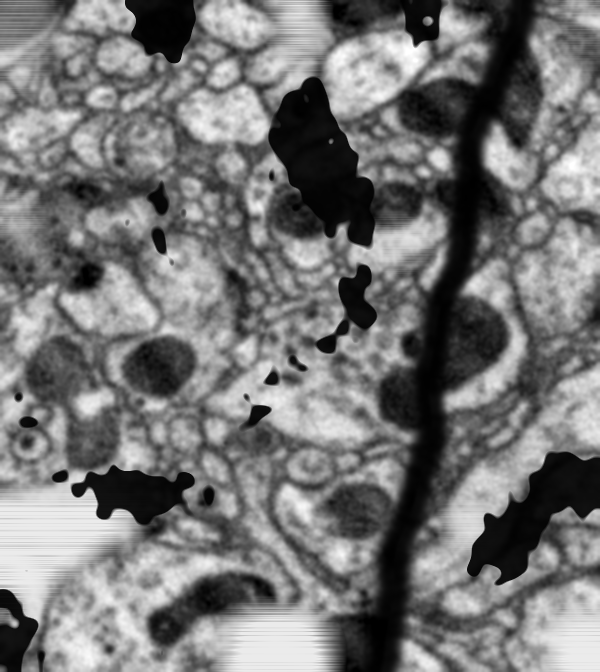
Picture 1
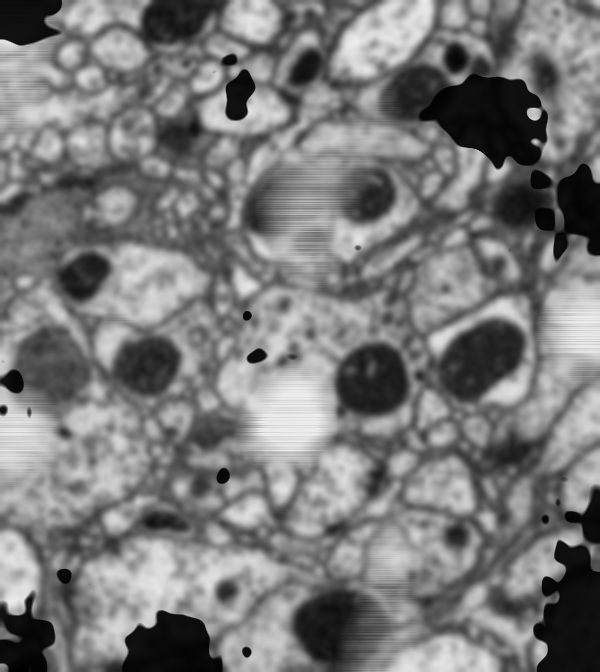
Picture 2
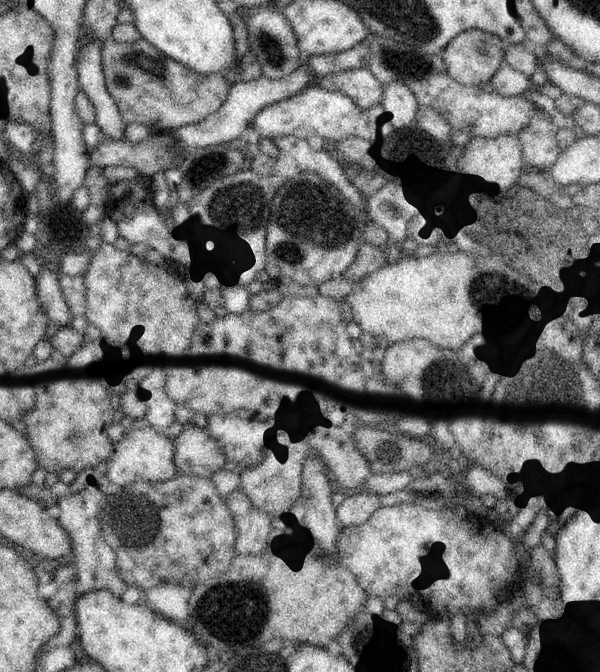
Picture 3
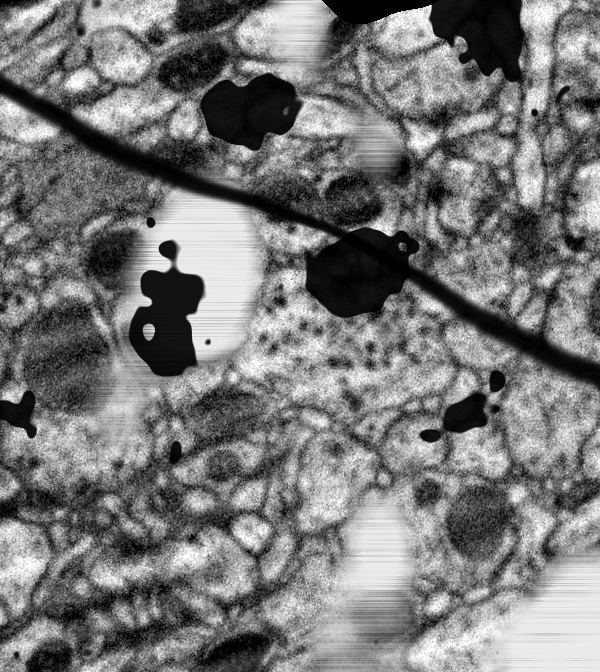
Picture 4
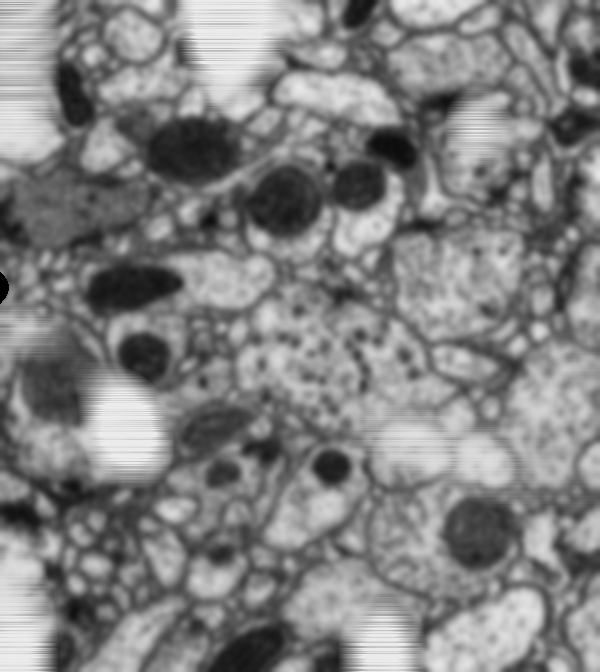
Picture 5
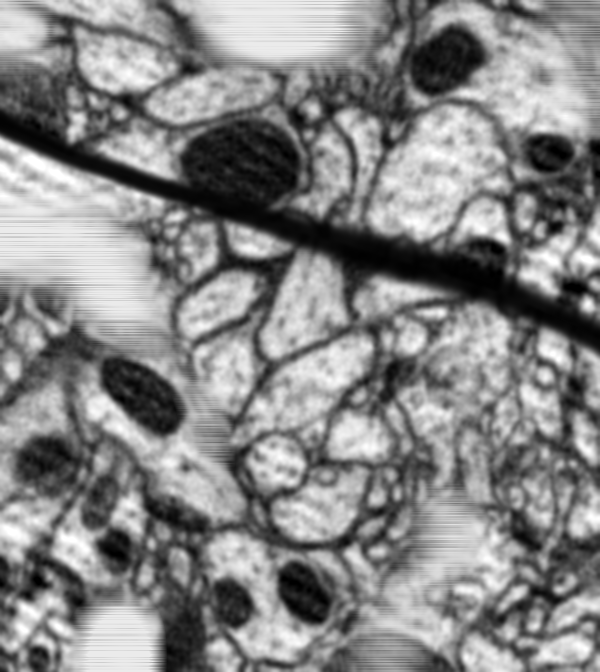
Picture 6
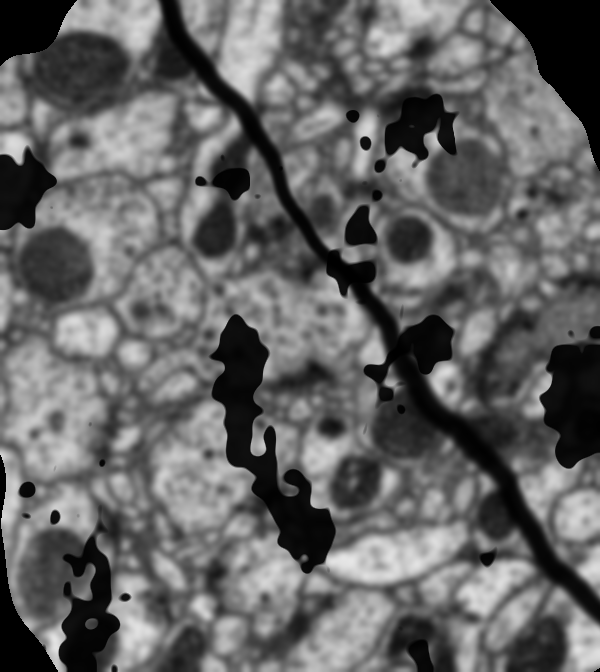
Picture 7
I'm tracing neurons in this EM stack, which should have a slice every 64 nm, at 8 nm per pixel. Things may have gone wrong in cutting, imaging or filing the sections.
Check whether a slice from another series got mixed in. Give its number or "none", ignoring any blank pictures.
6

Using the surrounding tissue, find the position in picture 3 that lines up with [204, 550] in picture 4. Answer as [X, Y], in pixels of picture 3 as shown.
[401, 529]

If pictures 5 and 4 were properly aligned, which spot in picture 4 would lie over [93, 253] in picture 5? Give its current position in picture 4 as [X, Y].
[105, 229]

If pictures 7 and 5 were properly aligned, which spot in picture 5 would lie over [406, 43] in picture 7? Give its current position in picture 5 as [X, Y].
[38, 523]

